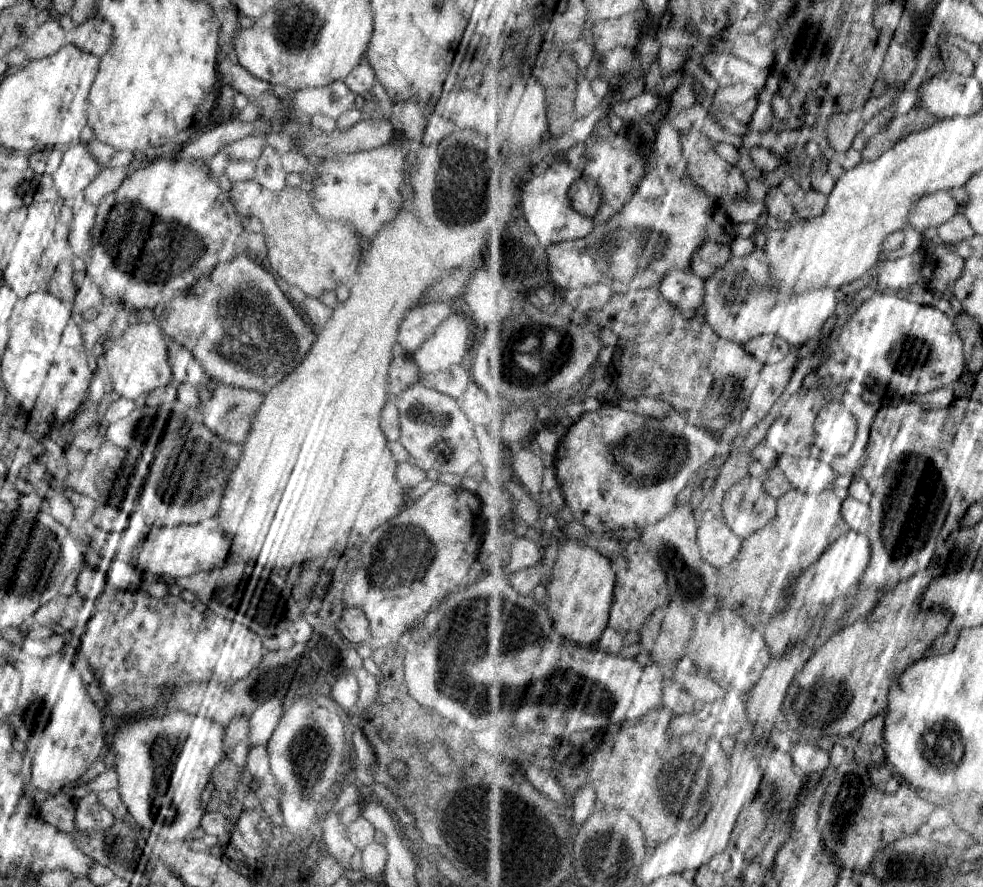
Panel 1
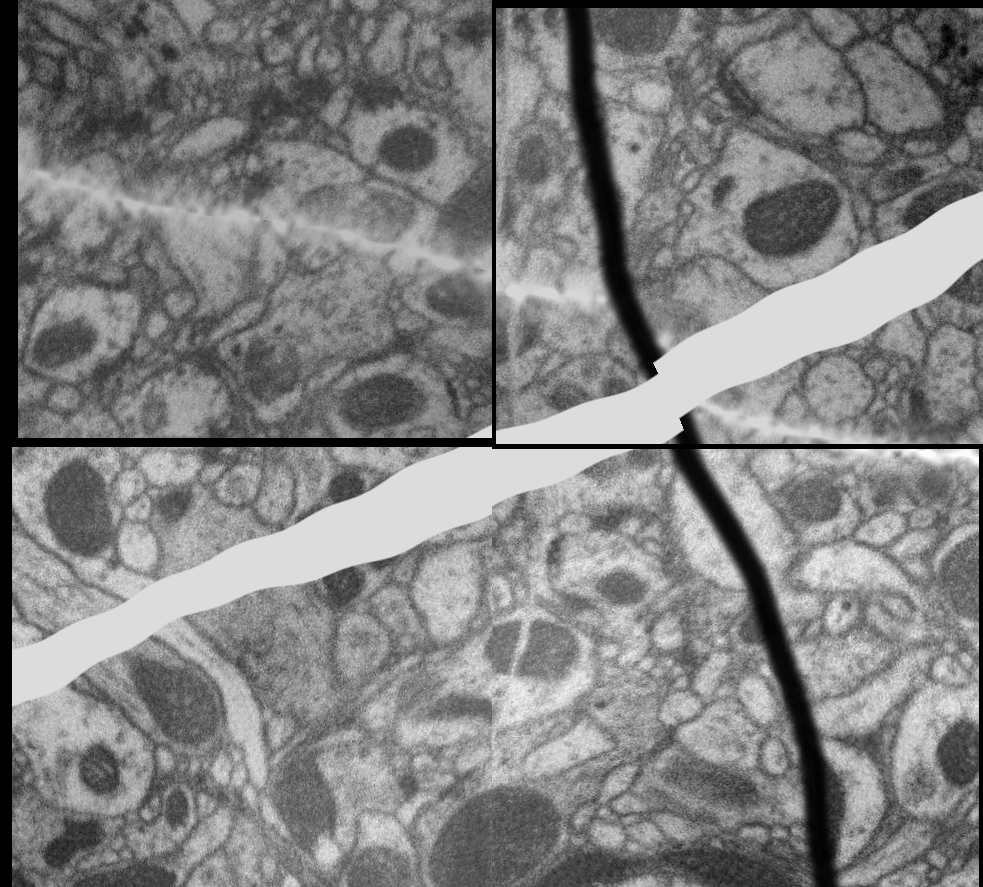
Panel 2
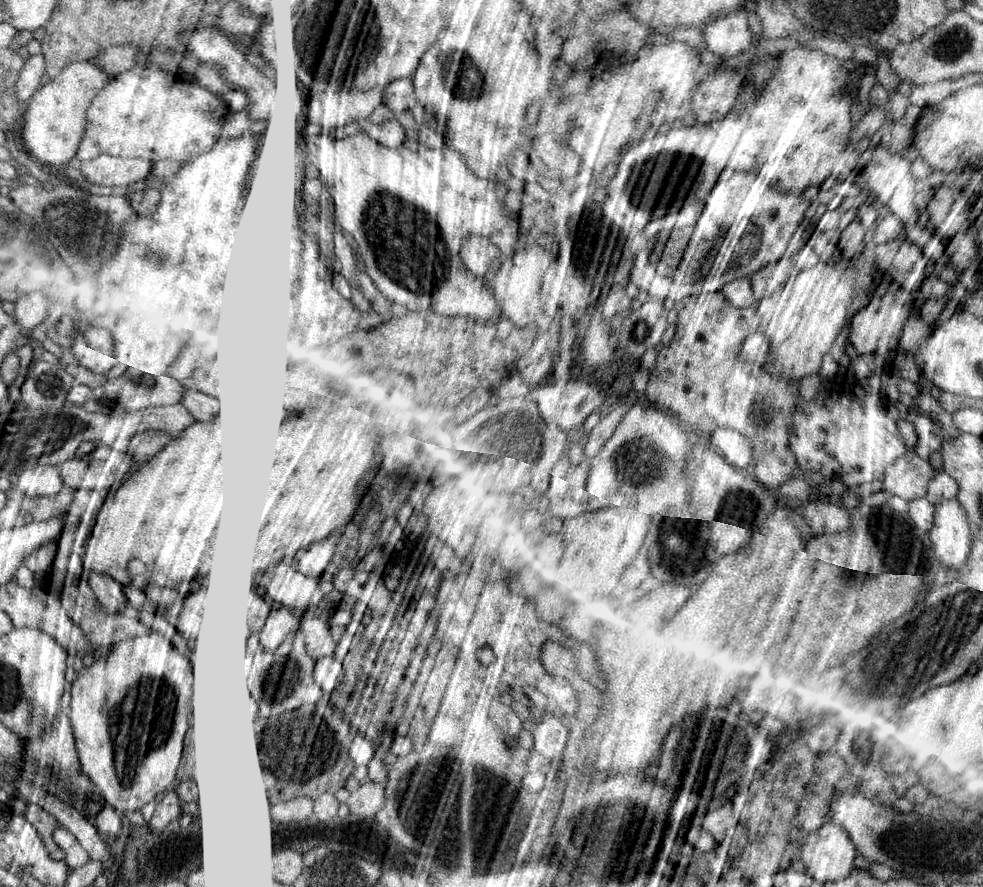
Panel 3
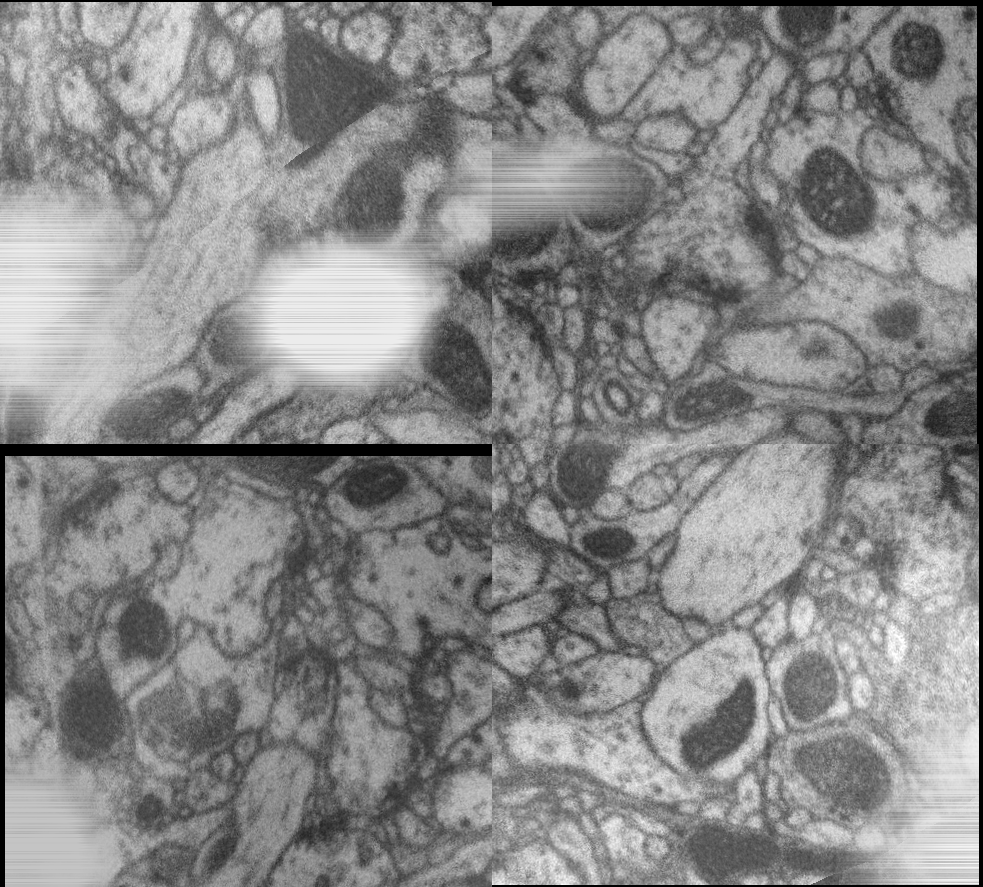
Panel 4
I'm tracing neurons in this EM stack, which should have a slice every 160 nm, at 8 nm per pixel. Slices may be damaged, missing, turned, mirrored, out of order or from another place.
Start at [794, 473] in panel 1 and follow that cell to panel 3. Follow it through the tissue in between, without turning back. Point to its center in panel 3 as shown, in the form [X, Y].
[907, 482]

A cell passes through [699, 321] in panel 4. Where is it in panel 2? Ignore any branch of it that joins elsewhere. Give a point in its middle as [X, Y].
[841, 392]

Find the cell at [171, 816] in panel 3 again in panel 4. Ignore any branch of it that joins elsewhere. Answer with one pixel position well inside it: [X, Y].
[748, 797]

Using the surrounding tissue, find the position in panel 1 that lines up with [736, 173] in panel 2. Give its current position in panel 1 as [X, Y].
[213, 186]

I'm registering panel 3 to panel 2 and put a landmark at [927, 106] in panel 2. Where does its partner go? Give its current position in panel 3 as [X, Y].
[10, 141]

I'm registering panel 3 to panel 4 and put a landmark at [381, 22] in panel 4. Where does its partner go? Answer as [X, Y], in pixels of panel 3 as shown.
[967, 499]

